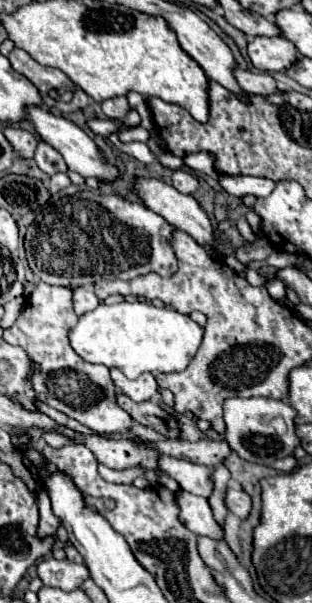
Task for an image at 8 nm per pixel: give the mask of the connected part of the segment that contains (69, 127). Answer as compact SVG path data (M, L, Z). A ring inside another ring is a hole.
M39 105L39 107L27 107L27 117L29 117L29 123L35 127L37 135L63 155L63 159L65 159L65 163L67 163L67 167L71 171L77 171L83 177L97 177L101 181L111 181L117 175L117 169L113 165L109 165L103 155L99 155L93 139L83 129L79 129L75 123L67 121L59 113L49 111L43 105Z

